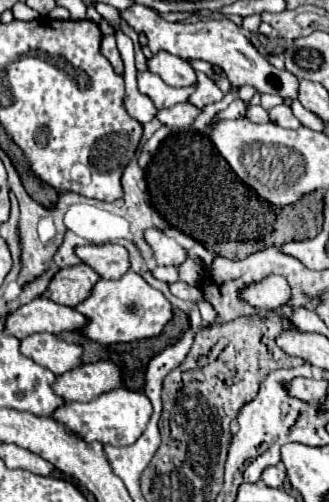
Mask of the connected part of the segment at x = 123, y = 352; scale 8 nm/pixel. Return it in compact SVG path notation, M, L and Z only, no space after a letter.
M174 309L174 321L162 329L158 337L140 339L134 343L116 343L108 345L108 359L112 363L118 363L122 367L122 385L126 389L142 389L144 385L144 371L150 357L154 357L158 351L168 347L174 335L182 335L182 331L188 327L188 319L180 309Z

